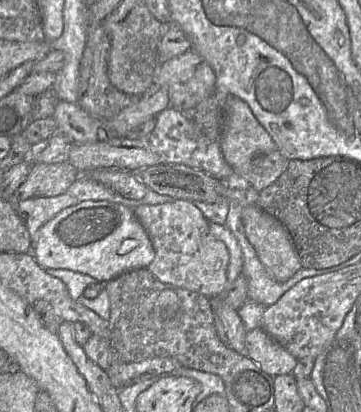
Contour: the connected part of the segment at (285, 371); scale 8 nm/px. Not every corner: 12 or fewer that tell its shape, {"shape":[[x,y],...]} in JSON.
{"shape":[[263,329],[247,332],[245,355],[273,378],[298,361]]}

